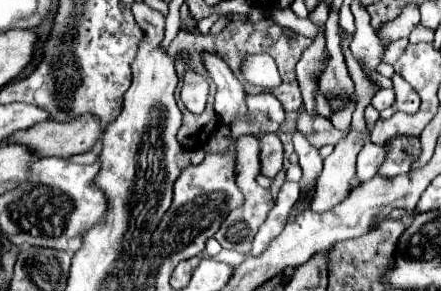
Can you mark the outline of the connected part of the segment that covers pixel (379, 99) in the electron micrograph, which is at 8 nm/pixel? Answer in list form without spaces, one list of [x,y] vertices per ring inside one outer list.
[[[379,89],[379,91],[375,93],[371,105],[373,105],[377,111],[383,111],[383,109],[387,109],[393,101],[395,101],[395,93],[393,93],[393,89]]]

